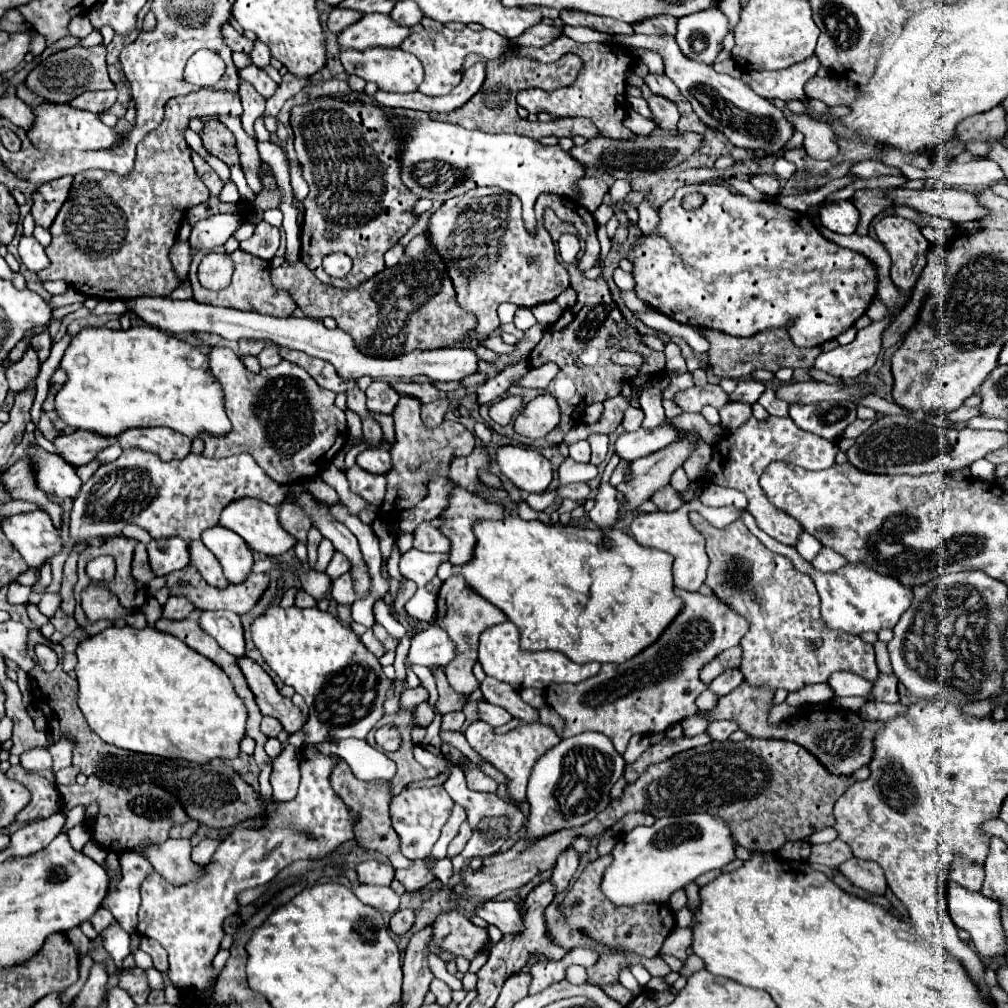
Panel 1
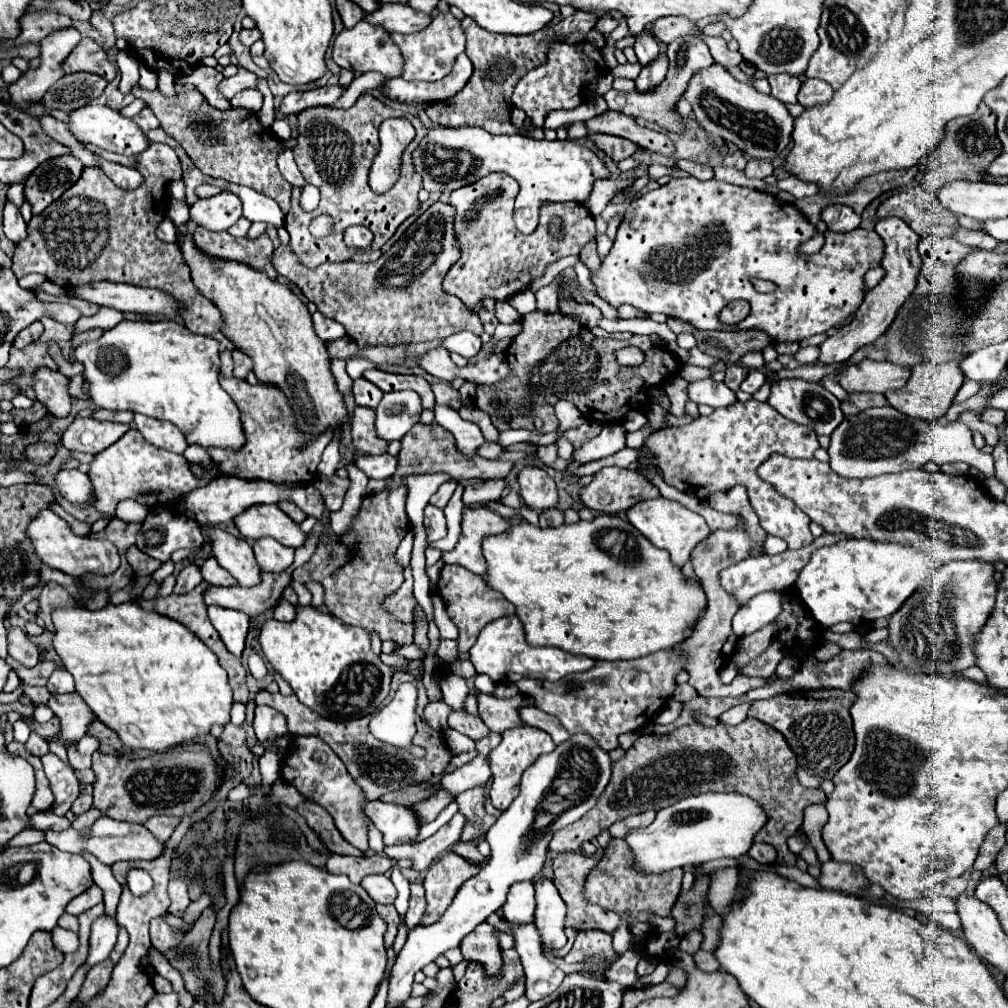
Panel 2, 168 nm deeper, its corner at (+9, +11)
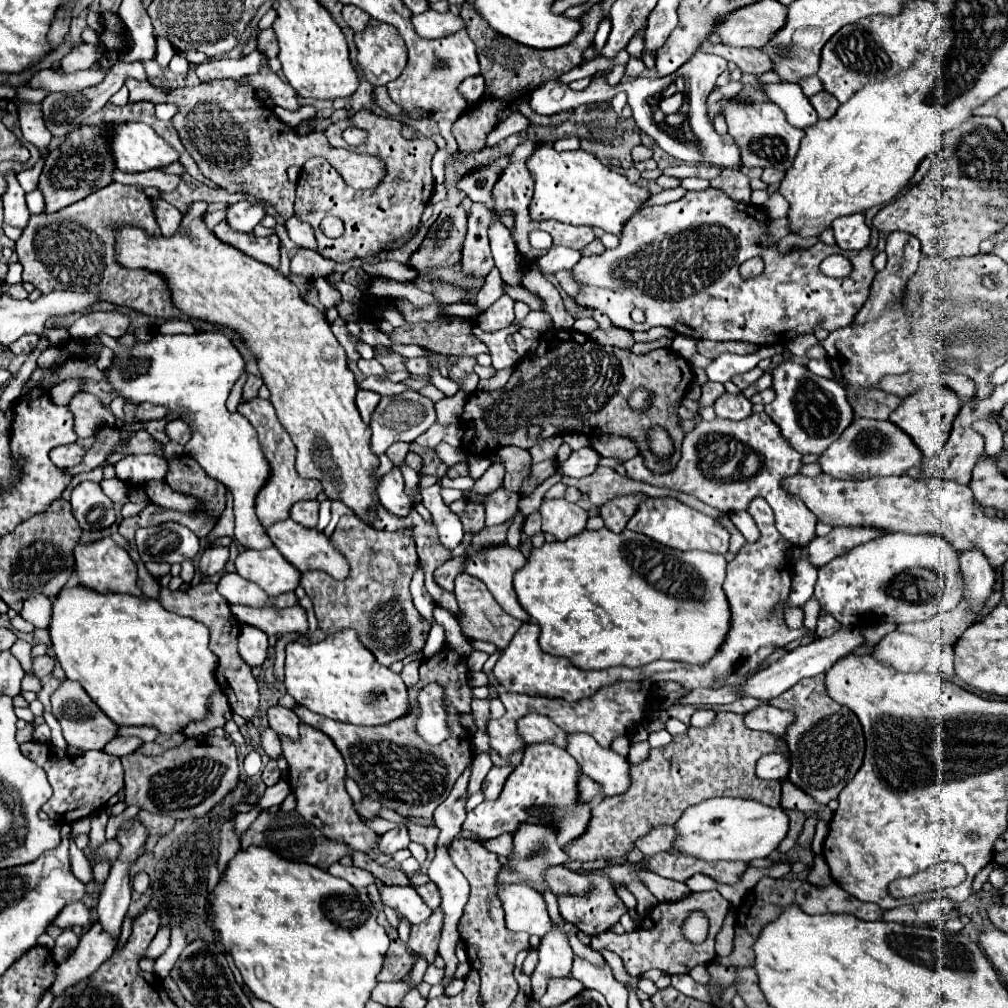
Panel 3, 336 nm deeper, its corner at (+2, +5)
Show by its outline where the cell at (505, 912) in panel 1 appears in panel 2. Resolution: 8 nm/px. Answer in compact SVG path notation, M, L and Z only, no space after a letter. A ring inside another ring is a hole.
M509 923L509 927L513 927L513 937L517 941L515 949L521 957L521 963L523 963L523 969L527 975L525 995L531 1001L551 995L561 985L565 973L545 957L543 949L541 949L539 933L535 931L533 923L529 923L529 925Z

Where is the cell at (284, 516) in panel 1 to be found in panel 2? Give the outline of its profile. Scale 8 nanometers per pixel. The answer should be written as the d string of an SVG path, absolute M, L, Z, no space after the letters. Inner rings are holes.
M279 501L277 505L279 505L279 509L283 509L283 511L297 524L300 524L307 517L307 515L299 509L295 503L291 503L291 501Z

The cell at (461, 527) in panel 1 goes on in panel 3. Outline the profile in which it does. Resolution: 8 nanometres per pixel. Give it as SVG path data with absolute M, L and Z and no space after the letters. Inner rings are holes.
M504 543L504 545L490 545L490 547L484 547L484 549L476 549L476 547L468 545L466 547L466 555L468 557L464 561L464 573L480 579L490 589L494 599L502 605L502 609L506 609L506 613L510 613L512 617L518 617L520 621L528 621L528 615L520 607L520 603L516 599L516 593L514 593L514 587L512 587L514 569L520 569L526 563L526 557L522 555L522 551L518 547L510 547L508 543Z

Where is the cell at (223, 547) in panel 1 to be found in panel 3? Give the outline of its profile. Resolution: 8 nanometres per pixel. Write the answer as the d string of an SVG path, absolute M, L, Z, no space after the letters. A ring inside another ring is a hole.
M274 547L264 549L262 553L240 553L234 565L240 577L254 581L270 597L294 591L300 581L300 571L290 567L290 563Z

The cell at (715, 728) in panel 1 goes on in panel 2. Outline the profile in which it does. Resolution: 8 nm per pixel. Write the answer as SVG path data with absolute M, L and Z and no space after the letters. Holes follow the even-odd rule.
M741 703L741 705L737 705L737 707L727 709L727 711L719 717L719 721L727 723L727 725L741 723L741 721L745 721L745 719L747 719L747 711L749 711L749 703Z

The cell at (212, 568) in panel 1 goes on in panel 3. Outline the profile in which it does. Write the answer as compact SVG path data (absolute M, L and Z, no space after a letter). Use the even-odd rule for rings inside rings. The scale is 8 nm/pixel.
M224 573L218 581L218 591L226 601L250 607L292 607L298 603L294 591L270 597L258 585L242 579L238 573Z

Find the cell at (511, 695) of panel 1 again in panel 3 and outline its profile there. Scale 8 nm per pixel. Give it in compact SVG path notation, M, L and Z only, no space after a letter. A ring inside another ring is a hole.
M568 733L566 735L566 751L578 761L580 769L598 781L604 789L604 797L612 797L624 793L630 785L628 777L628 759L620 757L612 749L602 749L594 737L586 733Z

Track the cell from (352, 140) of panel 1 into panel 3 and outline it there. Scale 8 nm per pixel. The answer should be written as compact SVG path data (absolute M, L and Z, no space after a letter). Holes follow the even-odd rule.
M356 111L352 117L348 117L344 121L336 121L332 125L328 125L328 129L324 131L324 135L328 137L332 147L344 147L344 149L350 149L354 153L374 155L374 157L378 157L386 163L386 175L382 179L382 185L376 185L374 189L364 189L364 191L352 189L350 185L346 185L342 175L326 159L310 159L310 161L304 163L304 167L300 171L300 179L296 183L296 201L294 201L296 203L296 217L300 221L306 221L306 223L312 225L316 241L318 241L318 253L322 257L338 261L338 263L346 263L346 261L354 261L354 259L368 259L368 257L374 257L374 255L382 253L386 247L392 247L402 239L408 239L412 235L412 231L420 225L420 217L424 213L424 207L426 207L426 203L428 203L428 199L432 197L432 191L434 191L434 177L432 177L432 171L430 171L430 165L432 165L432 157L438 151L438 147L432 139L424 137L420 131L416 131L414 139L404 139L402 137L402 127L404 127L404 123L398 121L398 119L382 117L374 111ZM350 125L368 131L368 139L366 139L364 145L358 145L358 147L350 149L350 145L344 143L342 131ZM328 215L334 215L334 217L344 221L344 235L340 235L336 239L330 239L320 231L320 221Z

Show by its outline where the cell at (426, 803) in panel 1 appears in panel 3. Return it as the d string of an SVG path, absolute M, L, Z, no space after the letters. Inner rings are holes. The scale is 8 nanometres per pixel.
M396 827L396 829L390 829L388 833L384 833L380 837L380 843L378 843L378 849L386 855L392 855L396 853L398 849L404 849L408 847L410 843L410 835L408 835L408 829L406 827Z

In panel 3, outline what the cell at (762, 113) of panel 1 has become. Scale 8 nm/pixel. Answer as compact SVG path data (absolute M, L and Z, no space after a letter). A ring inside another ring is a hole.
M724 97L720 101L720 115L726 119L728 133L734 137L736 145L740 147L742 155L742 165L746 167L776 167L776 169L790 169L798 147L800 139L804 137L802 129L792 127L786 123L786 117L778 105L770 101L760 101L760 103L748 103L748 101L732 101L732 97Z

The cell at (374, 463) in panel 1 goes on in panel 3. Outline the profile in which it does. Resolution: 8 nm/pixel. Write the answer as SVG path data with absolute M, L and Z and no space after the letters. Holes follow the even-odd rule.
M398 467L380 477L376 489L380 503L384 503L384 507L394 515L406 515L408 509L412 507L412 501L404 493L404 479Z

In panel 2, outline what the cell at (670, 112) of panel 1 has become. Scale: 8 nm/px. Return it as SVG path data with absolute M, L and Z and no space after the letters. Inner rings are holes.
M659 53L659 59L655 59L655 63L649 63L647 67L641 69L639 77L635 79L635 85L639 91L649 91L665 79L665 73L667 73L667 55Z

